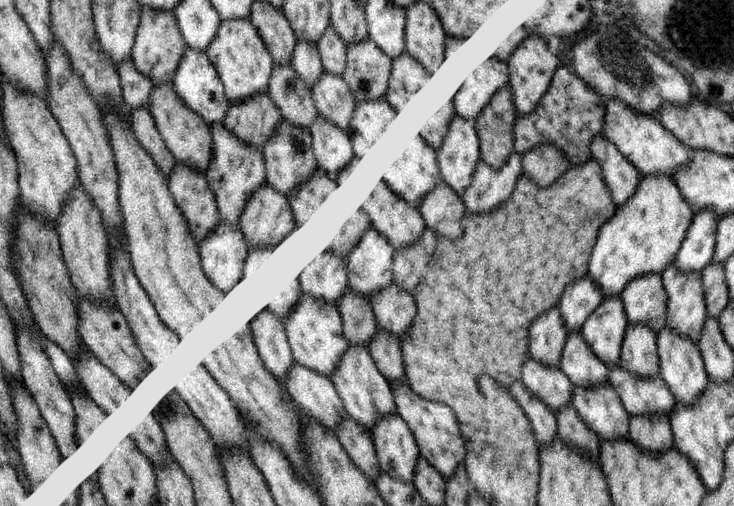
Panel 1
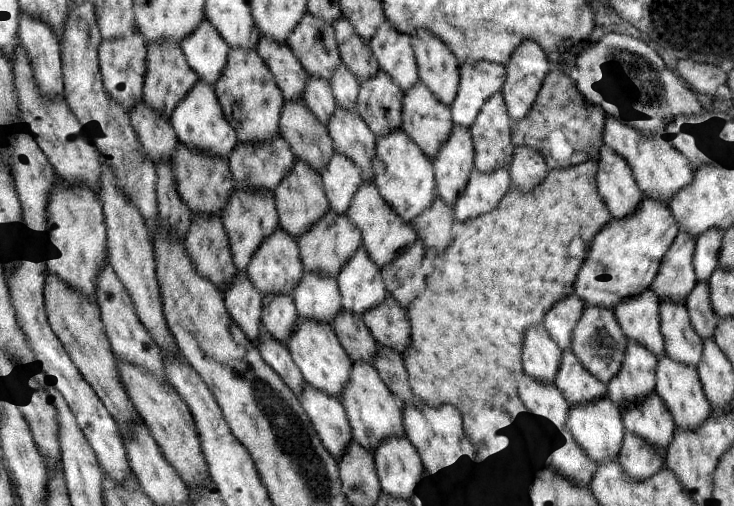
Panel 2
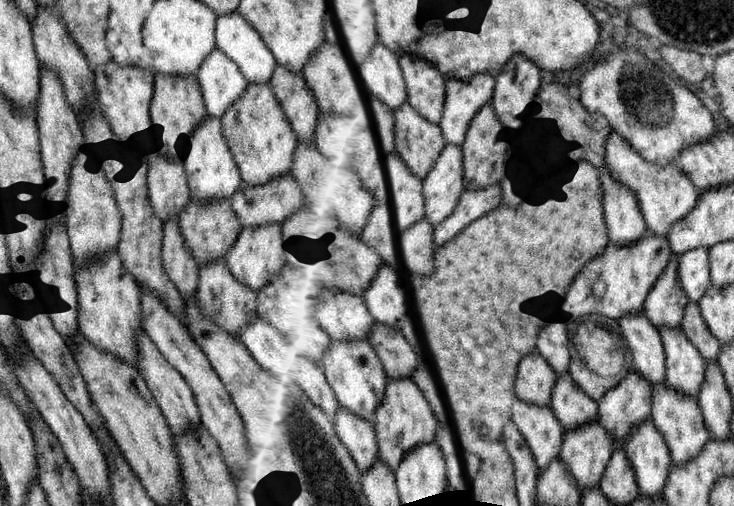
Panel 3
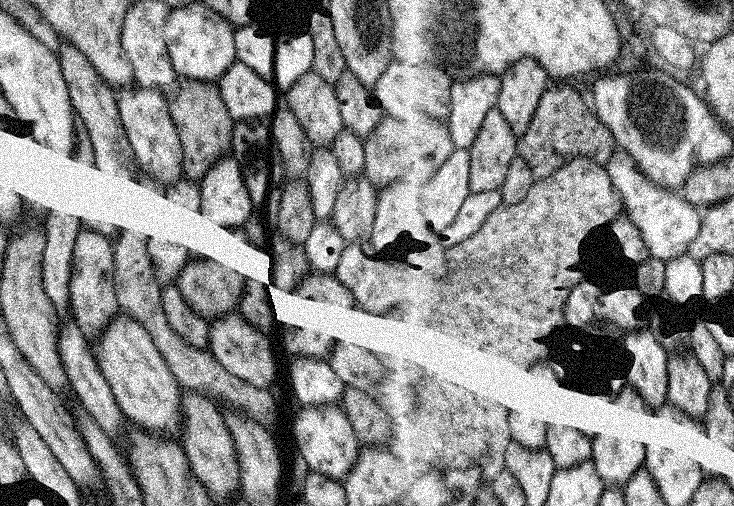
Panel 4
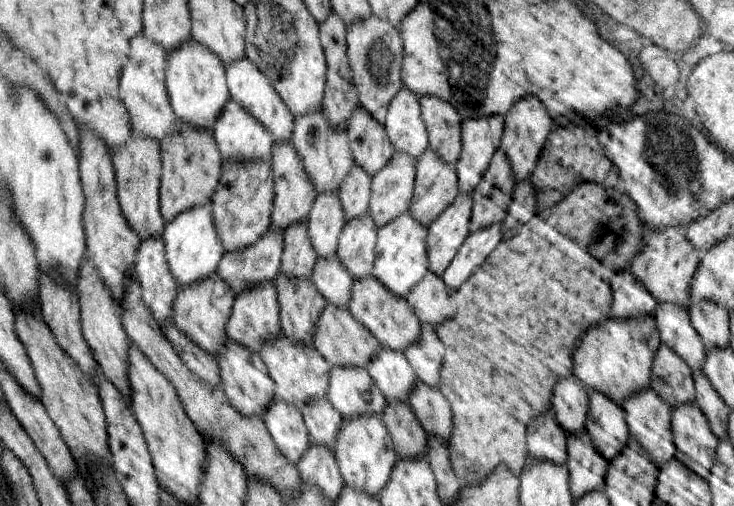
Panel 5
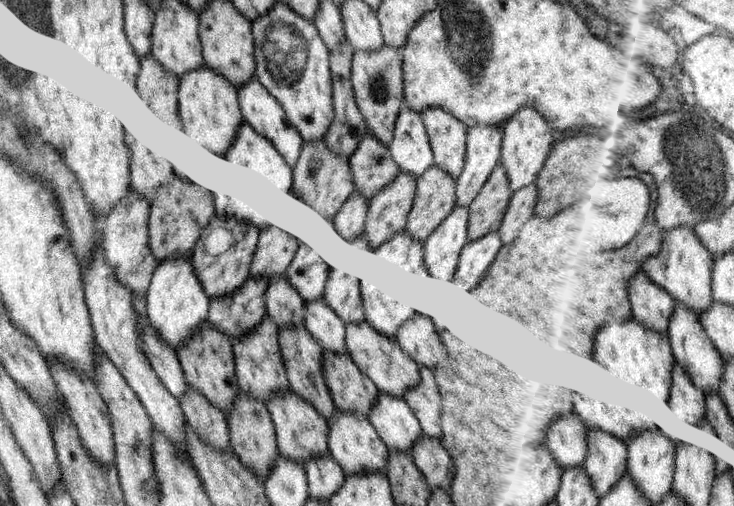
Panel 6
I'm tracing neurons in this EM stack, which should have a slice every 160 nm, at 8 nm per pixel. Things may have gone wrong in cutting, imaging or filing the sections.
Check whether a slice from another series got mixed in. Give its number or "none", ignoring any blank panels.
none

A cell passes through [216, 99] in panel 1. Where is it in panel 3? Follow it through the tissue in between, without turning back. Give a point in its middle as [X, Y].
[212, 173]

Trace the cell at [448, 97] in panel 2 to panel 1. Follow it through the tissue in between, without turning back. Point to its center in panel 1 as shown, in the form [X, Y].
[426, 34]

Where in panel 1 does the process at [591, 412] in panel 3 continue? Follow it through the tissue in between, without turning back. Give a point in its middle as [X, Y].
[578, 362]

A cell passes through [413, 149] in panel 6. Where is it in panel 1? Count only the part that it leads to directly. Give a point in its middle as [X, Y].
[388, 24]

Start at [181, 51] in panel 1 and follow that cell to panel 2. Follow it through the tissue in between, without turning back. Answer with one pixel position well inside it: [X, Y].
[168, 79]

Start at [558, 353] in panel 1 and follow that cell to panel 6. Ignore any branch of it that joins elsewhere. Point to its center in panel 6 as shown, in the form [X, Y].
[535, 482]

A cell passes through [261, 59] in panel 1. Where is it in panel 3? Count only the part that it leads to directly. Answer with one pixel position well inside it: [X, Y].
[264, 141]

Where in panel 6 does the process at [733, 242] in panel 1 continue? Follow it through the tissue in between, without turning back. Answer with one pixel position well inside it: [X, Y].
[706, 366]

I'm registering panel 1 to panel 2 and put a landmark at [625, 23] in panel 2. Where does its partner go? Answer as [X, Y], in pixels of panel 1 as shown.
[634, 31]

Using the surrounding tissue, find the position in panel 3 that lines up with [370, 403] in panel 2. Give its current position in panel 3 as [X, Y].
[387, 390]

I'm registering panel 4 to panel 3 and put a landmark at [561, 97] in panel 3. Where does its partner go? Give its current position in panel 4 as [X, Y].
[565, 82]

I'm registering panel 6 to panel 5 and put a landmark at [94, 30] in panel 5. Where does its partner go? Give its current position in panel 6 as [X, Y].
[101, 20]

